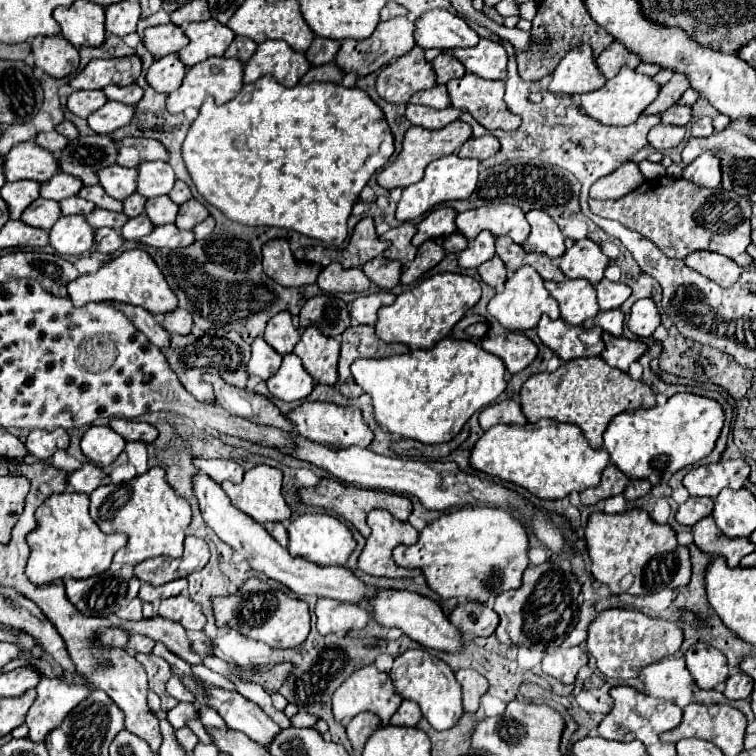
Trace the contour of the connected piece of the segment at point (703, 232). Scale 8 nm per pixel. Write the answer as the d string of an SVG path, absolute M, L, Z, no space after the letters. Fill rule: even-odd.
M655 178L641 184L635 192L619 200L589 200L593 214L617 220L623 226L639 232L657 248L675 260L683 260L693 250L713 250L733 258L743 268L753 268L753 258L747 254L751 242L751 204L747 198L723 188L703 188L685 178Z

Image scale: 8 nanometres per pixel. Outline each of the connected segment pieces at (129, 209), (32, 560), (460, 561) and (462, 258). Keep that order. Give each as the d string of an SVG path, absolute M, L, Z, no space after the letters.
M135 192L135 194L131 194L129 198L123 200L123 212L129 218L135 218L135 216L145 212L145 202L147 202L147 198L143 198L139 192Z
M61 492L49 496L35 512L37 528L27 534L29 558L25 574L35 584L49 584L57 578L89 578L111 566L113 554L127 544L123 534L105 534L89 516L89 496Z
M469 506L459 508L455 512L447 512L441 518L433 520L421 530L419 542L405 546L399 544L393 550L393 560L405 568L419 568L433 592L437 592L443 600L459 598L467 602L487 602L499 592L519 588L527 560L527 532L519 520L515 520L507 510L487 508L487 506Z
M483 230L477 238L469 240L469 246L459 254L459 266L461 268L479 268L485 260L489 260L495 254L495 236L491 232Z

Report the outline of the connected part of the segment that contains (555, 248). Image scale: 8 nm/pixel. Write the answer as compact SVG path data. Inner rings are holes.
M531 210L527 212L527 222L531 224L531 234L523 242L523 248L527 252L543 252L553 260L565 252L565 236L547 212Z

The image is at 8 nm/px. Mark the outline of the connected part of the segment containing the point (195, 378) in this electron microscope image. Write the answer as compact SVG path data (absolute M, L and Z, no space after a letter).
M211 330L203 332L201 336L187 334L187 336L171 336L171 342L167 348L161 348L165 354L171 370L177 374L181 384L201 402L215 402L213 388L203 380L203 372L211 372L221 376L225 382L231 382L239 388L245 388L247 382L247 360L249 360L249 344L243 342L243 338L237 332L227 330Z

